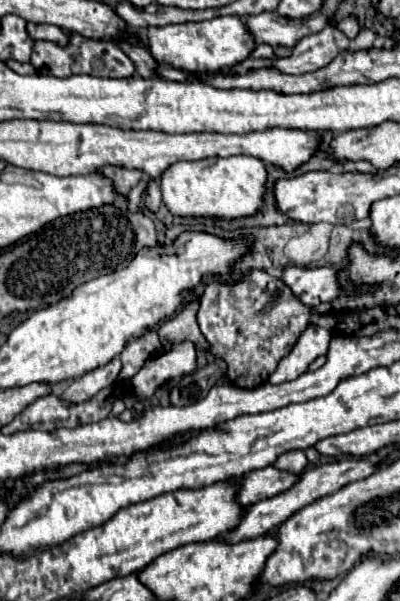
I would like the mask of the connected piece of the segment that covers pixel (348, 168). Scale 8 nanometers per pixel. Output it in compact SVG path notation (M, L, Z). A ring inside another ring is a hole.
M359 160L359 162L343 162L343 168L341 170L343 172L369 172L369 174L377 172L377 168L373 164L369 164L369 162L365 162L365 160Z

